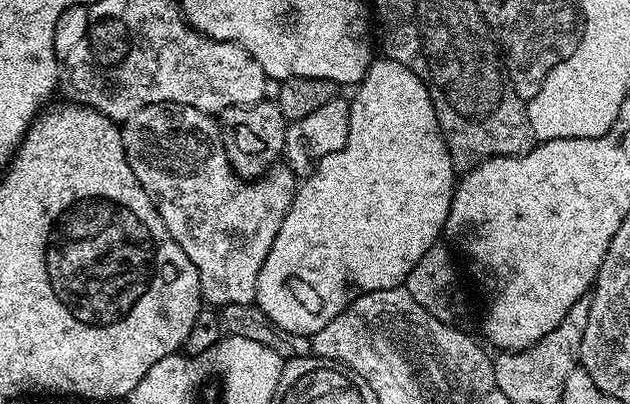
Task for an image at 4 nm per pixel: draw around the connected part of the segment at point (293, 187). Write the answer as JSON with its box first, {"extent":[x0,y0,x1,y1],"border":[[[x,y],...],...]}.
{"extent":[122,102,298,308],"border":[[[159,102],[144,106],[128,118],[123,119],[122,133],[126,160],[134,168],[134,176],[156,205],[158,216],[166,224],[170,236],[190,256],[190,264],[198,268],[200,293],[203,301],[217,308],[228,305],[251,306],[256,301],[258,272],[270,256],[274,236],[286,220],[292,198],[298,189],[297,175],[287,164],[270,167],[263,178],[245,180],[234,173],[228,163],[225,135],[220,135],[220,126],[213,115],[189,106],[174,106]]]}

